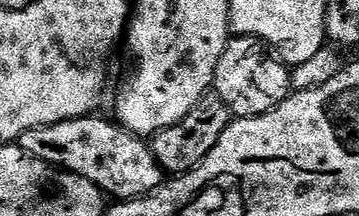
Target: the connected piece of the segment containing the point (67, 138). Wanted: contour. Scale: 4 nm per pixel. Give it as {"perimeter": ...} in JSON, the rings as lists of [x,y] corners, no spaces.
{"perimeter":[[[91,115],[32,127],[32,131],[24,131],[16,143],[28,151],[28,155],[88,179],[103,194],[110,196],[111,193],[114,199],[142,197],[145,193],[151,193],[163,184],[164,174],[149,144],[138,134],[127,133],[121,125],[110,121],[101,121],[98,115]]]}

